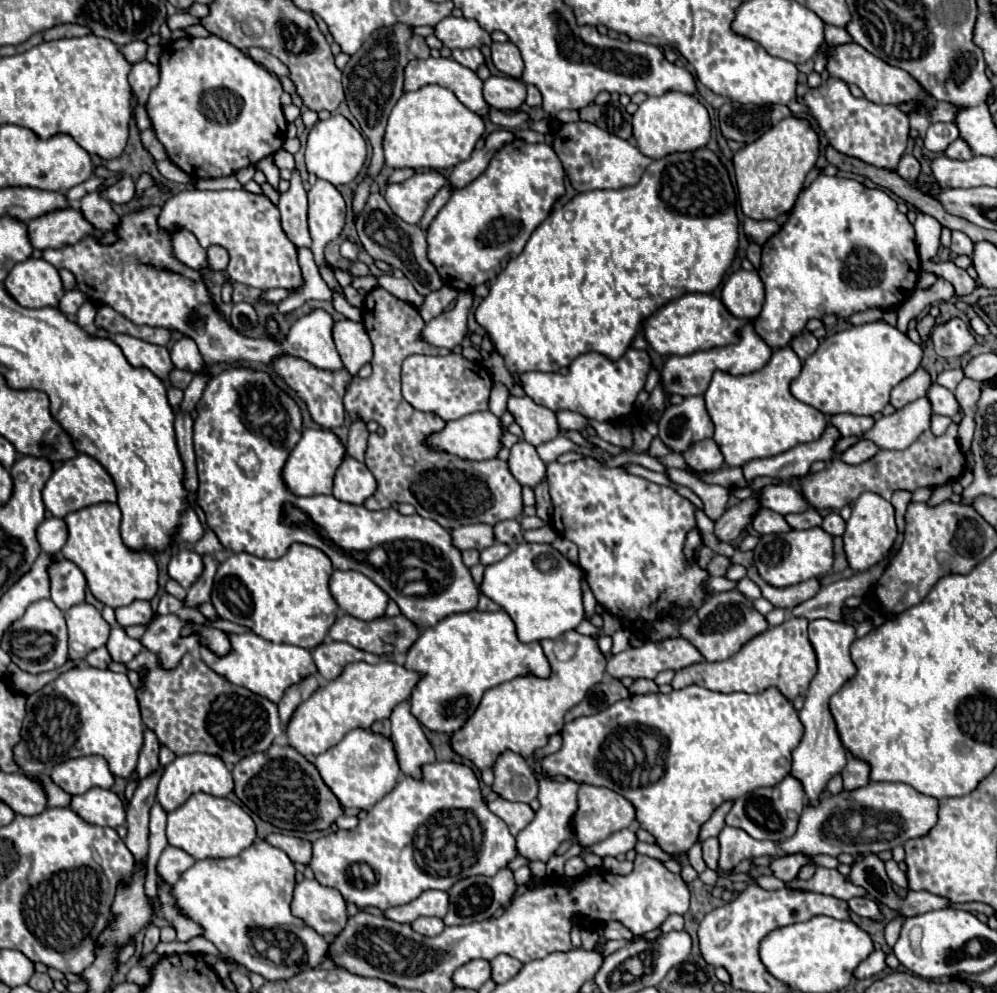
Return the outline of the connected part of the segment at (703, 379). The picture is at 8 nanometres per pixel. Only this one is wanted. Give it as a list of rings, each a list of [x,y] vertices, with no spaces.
[[[750,324],[744,326],[744,338],[738,344],[732,344],[728,348],[712,348],[712,350],[700,350],[700,352],[692,352],[686,356],[670,356],[668,362],[662,368],[662,380],[664,380],[664,392],[668,394],[678,394],[682,398],[686,396],[694,396],[694,394],[704,394],[710,378],[716,370],[728,372],[732,376],[740,376],[740,374],[752,374],[756,370],[760,370],[772,356],[772,350],[764,344],[764,340],[752,330]]]

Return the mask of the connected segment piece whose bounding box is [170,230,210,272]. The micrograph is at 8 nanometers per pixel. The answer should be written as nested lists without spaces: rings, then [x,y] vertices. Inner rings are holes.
[[[178,230],[176,234],[170,234],[170,238],[172,238],[172,244],[174,244],[176,256],[186,266],[190,266],[196,272],[202,272],[204,268],[210,268],[206,250],[196,242],[196,238],[192,234],[188,234],[186,230]]]

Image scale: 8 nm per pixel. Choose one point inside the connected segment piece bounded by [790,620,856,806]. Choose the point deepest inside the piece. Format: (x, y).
(820, 755)

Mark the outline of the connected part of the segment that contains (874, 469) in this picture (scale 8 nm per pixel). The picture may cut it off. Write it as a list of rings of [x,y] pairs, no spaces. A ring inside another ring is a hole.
[[[950,424],[942,436],[934,436],[930,430],[922,432],[906,450],[880,450],[868,462],[850,466],[838,458],[826,464],[822,472],[804,476],[798,480],[798,486],[814,508],[840,510],[848,504],[854,504],[862,492],[876,492],[882,498],[892,498],[896,490],[914,492],[918,488],[940,488],[952,480],[958,480],[964,474],[966,458],[958,442],[958,424]]]

